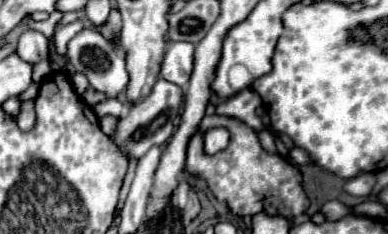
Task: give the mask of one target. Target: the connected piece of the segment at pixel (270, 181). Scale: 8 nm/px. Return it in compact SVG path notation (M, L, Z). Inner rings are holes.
M205 115L197 133L189 139L187 145L187 169L191 173L201 175L207 183L213 195L219 201L227 201L231 211L237 215L255 215L263 209L261 201L263 197L267 199L267 209L283 213L287 217L299 217L301 213L307 213L311 201L307 199L303 185L301 185L301 171L283 159L277 153L267 153L261 143L257 133L247 127L243 121L233 119L233 117L221 117L221 115ZM211 127L225 127L231 133L231 143L225 151L215 153L215 155L205 155L203 153L203 135ZM219 161L225 161L229 169L225 173L217 171Z

